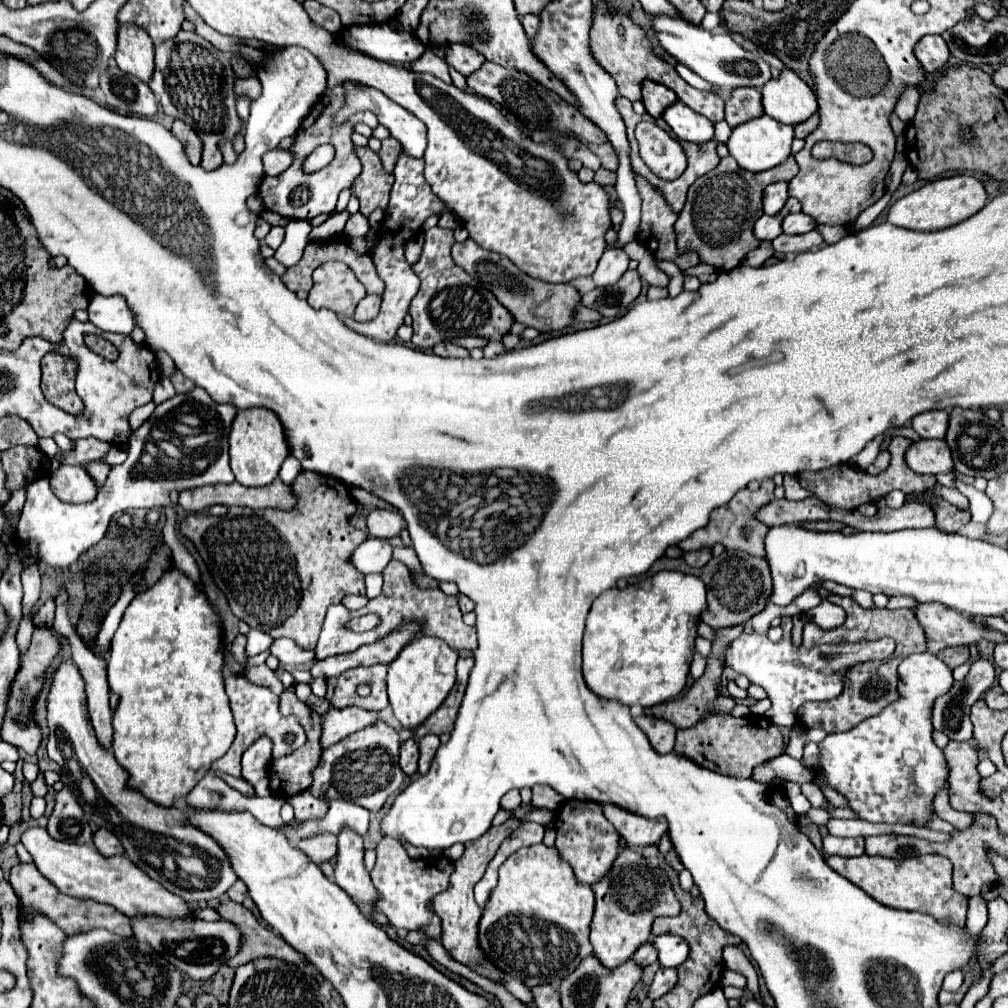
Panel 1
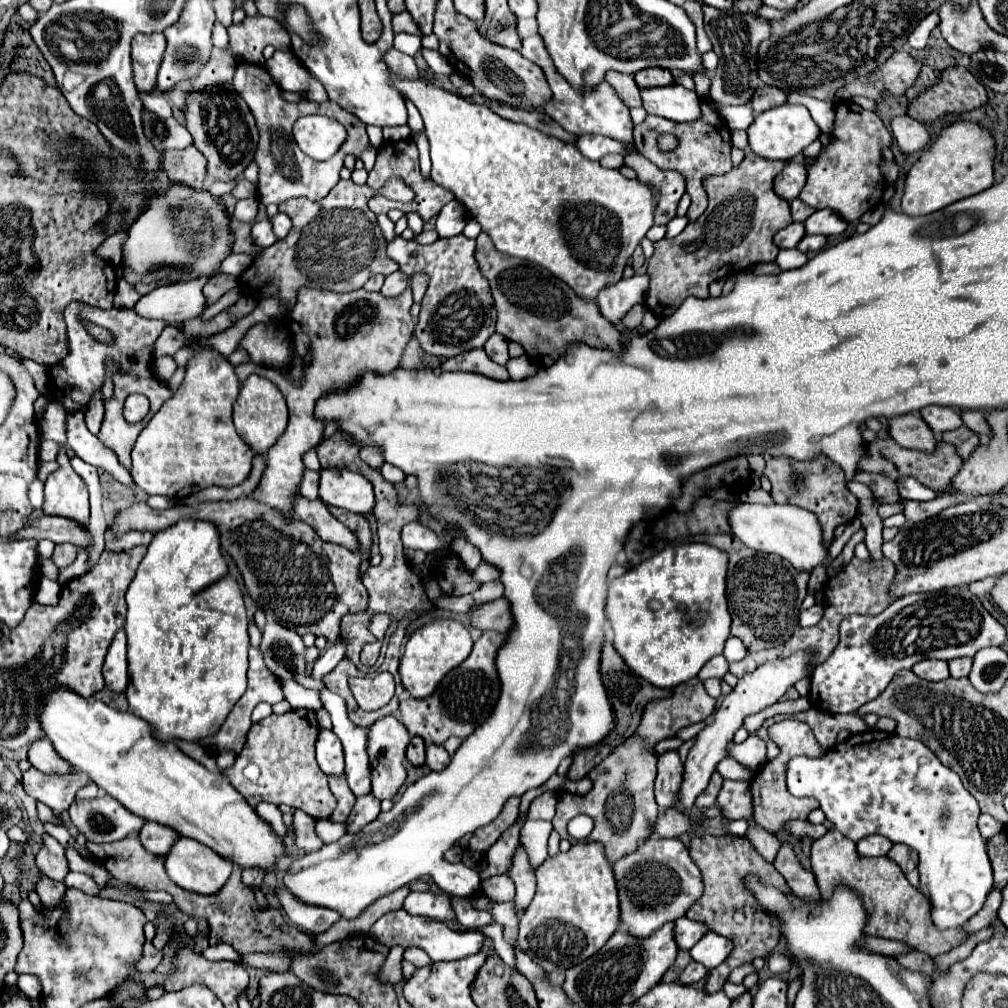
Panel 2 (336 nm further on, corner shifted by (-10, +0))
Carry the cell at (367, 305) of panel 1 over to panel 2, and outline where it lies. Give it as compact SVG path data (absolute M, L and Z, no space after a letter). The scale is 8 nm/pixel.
M395 271L389 277L385 277L381 293L385 293L385 297L393 297L393 295L403 293L407 285L409 285L409 277L405 273L401 273L401 271Z

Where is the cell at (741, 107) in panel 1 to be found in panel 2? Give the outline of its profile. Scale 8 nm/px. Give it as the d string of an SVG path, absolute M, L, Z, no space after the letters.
M769 85L757 87L757 91L755 91L753 99L751 99L751 105L753 105L753 113L755 115L759 115L759 113L763 113L767 109L779 107L783 103L787 103L787 95L781 89L769 87Z

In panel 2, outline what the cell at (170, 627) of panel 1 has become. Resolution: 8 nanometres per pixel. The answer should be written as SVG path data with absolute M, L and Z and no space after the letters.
M187 519L155 535L129 585L125 619L129 659L127 699L131 711L153 725L159 741L197 741L215 733L247 689L249 621L239 583L225 573L227 565L221 555L217 525Z

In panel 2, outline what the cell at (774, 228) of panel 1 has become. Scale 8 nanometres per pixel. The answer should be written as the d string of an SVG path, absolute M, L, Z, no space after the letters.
M791 223L789 227L781 229L775 237L775 245L781 249L793 249L797 243L805 237L805 225L803 223Z

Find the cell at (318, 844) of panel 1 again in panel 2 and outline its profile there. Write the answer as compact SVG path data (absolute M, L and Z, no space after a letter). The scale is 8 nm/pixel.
M367 793L363 797L357 797L353 813L347 819L349 833L359 833L365 825L375 821L379 813L381 813L381 801L375 799L371 793Z

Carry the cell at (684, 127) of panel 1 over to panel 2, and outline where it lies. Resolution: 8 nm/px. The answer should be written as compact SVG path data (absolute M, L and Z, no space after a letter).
M681 85L641 89L641 99L647 113L661 115L677 123L689 123L701 115L701 101L697 93Z

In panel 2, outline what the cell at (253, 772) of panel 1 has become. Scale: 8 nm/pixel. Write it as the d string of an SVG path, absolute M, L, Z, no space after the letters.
M337 639L333 645L329 645L325 653L315 661L313 671L311 671L313 677L321 679L325 673L329 673L345 657L345 649L347 649L347 643L343 639Z

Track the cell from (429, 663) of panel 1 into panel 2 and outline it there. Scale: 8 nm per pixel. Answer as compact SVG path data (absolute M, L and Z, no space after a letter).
M435 619L417 631L411 633L409 641L405 643L405 653L401 657L399 675L403 681L403 687L411 693L411 697L421 699L433 693L435 685L439 685L441 677L449 673L457 663L461 663L465 657L469 657L473 647L473 639L469 635L469 629L455 619Z

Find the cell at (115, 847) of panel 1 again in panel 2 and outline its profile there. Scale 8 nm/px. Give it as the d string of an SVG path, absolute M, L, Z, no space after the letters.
M147 821L145 829L141 829L139 837L141 837L141 843L145 845L145 849L149 849L151 853L167 855L169 849L175 845L179 833L175 829L169 829L167 825Z

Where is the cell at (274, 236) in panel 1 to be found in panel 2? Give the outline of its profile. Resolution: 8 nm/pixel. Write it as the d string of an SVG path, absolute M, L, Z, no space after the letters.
M277 213L269 221L273 225L273 233L277 235L277 239L283 239L289 233L289 229L291 229L291 219L285 213Z

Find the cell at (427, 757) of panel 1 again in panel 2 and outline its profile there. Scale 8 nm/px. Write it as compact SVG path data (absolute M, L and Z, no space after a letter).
M429 745L427 747L427 761L425 761L425 765L431 771L443 771L449 765L449 761L451 761L451 757L445 751L445 747L441 747L441 745Z

